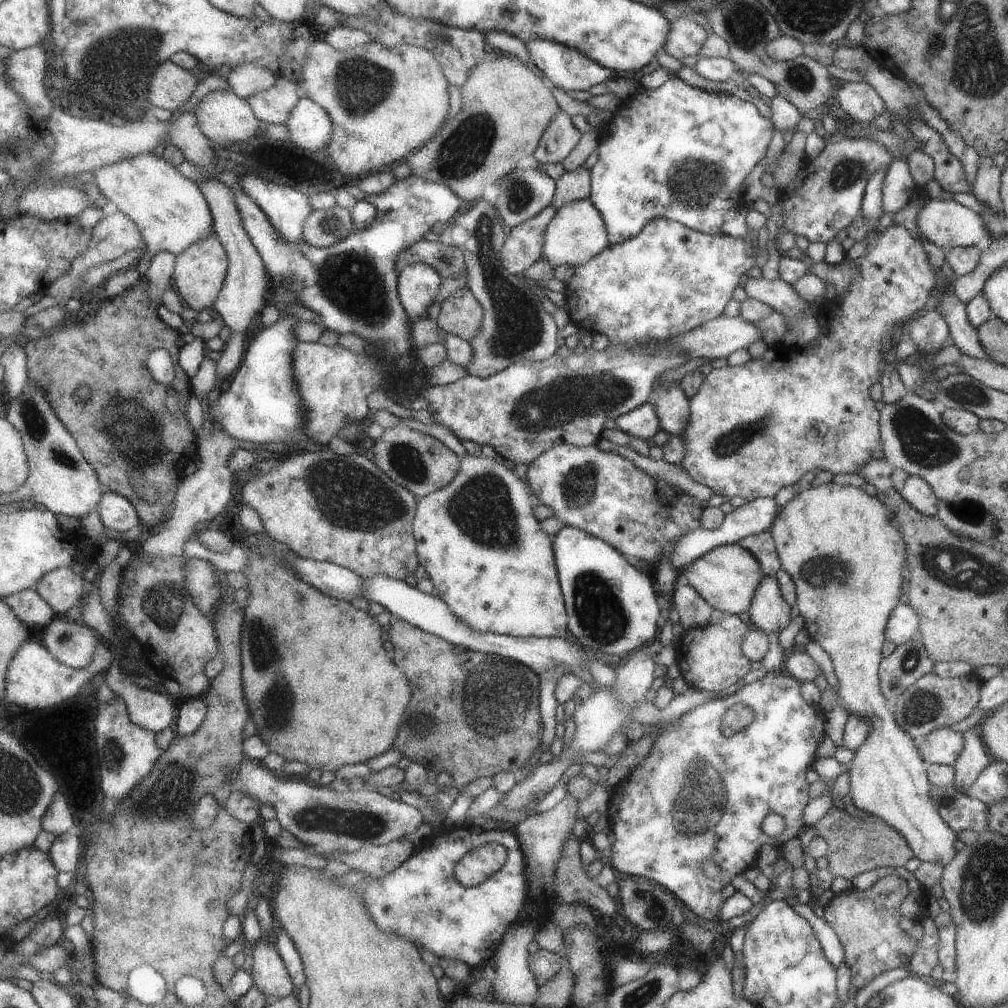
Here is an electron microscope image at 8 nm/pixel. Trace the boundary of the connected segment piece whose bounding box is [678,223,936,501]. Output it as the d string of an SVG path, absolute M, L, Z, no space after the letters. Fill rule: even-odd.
M891 223L883 229L876 229L877 225L870 226L864 238L866 239L866 249L863 256L852 260L854 265L854 277L851 284L837 294L828 302L818 304L815 310L816 321L819 332L809 344L804 347L783 347L780 343L773 343L767 347L760 358L751 357L742 365L726 365L720 368L711 369L704 375L702 383L697 392L689 399L689 418L686 430L681 434L684 454L680 464L681 468L687 472L687 476L693 480L707 486L714 494L721 496L740 496L745 500L752 501L757 497L774 498L775 493L783 486L793 485L803 474L825 470L831 474L857 473L867 461L883 459L883 451L878 431L879 411L875 409L875 402L869 397L869 388L874 382L879 382L880 364L887 361L889 356L881 349L880 340L883 337L895 339L899 332L898 323L909 320L911 316L921 313L921 307L936 284L936 272L928 263L928 254L924 252L922 244L912 237L908 230L897 223Z

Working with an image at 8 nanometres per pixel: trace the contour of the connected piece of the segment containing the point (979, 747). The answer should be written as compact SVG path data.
M979 727L966 729L962 733L963 748L953 762L953 785L967 787L977 775L987 766L991 758L980 740Z

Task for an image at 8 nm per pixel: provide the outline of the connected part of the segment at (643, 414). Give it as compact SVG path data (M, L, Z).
M650 400L645 401L638 409L616 418L614 424L615 428L642 440L653 437L661 429L658 416Z

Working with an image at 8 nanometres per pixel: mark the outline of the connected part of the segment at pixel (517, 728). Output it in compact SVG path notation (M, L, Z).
M401 619L391 625L389 640L394 645L394 661L406 674L412 692L391 749L436 774L450 774L461 788L480 776L493 779L503 771L517 772L526 766L544 731L540 675L519 661L455 645Z

